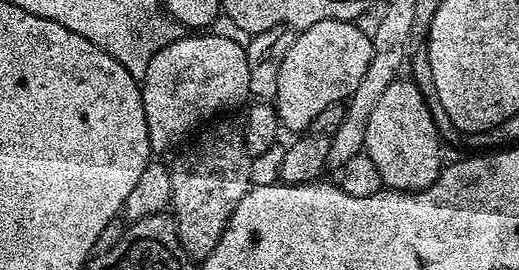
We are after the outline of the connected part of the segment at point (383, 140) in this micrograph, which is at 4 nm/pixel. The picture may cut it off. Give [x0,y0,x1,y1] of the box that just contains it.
[363,77,446,191]

